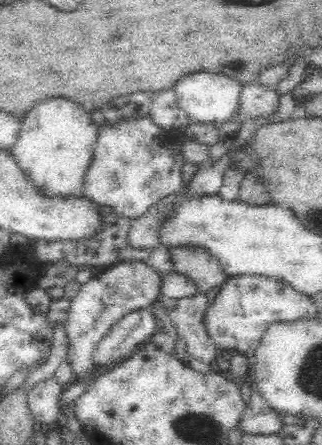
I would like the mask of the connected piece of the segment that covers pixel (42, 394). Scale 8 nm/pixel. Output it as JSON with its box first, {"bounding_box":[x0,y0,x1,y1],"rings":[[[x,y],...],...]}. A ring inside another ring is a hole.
{"bounding_box":[31,374,67,426],"rings":[[[53,374],[53,376],[41,380],[31,390],[31,411],[33,411],[37,423],[41,422],[53,426],[61,420],[58,412],[59,400],[67,387],[63,382],[59,382],[59,378]]]}

